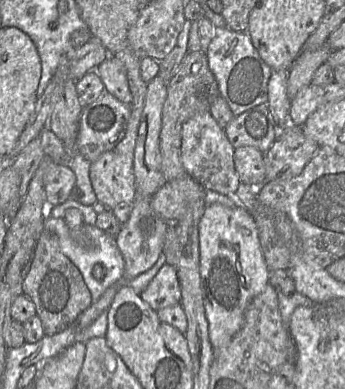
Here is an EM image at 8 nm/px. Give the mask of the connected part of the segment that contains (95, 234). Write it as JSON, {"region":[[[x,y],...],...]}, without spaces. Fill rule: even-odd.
{"region":[[[46,214],[44,230],[53,233],[57,237],[60,250],[78,268],[91,293],[92,302],[97,301],[109,287],[118,285],[123,280],[125,263],[118,248],[116,237],[107,234],[95,225],[84,222],[81,231],[88,239],[89,245],[80,244],[67,226],[64,216],[54,216],[52,214]],[[96,264],[101,264],[104,267],[102,279],[97,279],[93,275],[93,269]]]}

